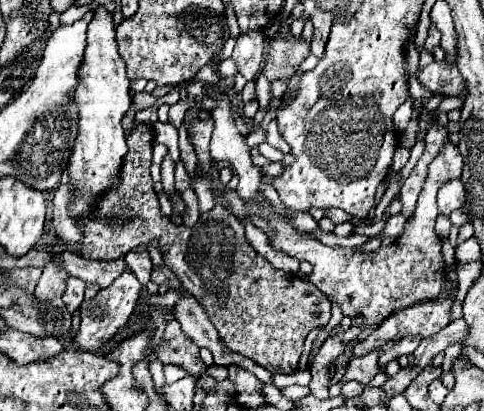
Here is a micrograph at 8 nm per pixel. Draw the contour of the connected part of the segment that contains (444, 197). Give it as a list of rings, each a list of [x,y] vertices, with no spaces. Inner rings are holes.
[[[460,178],[446,182],[438,190],[438,206],[440,206],[440,214],[444,214],[444,216],[450,216],[452,210],[462,208],[464,200],[466,200],[466,192],[464,192]]]

